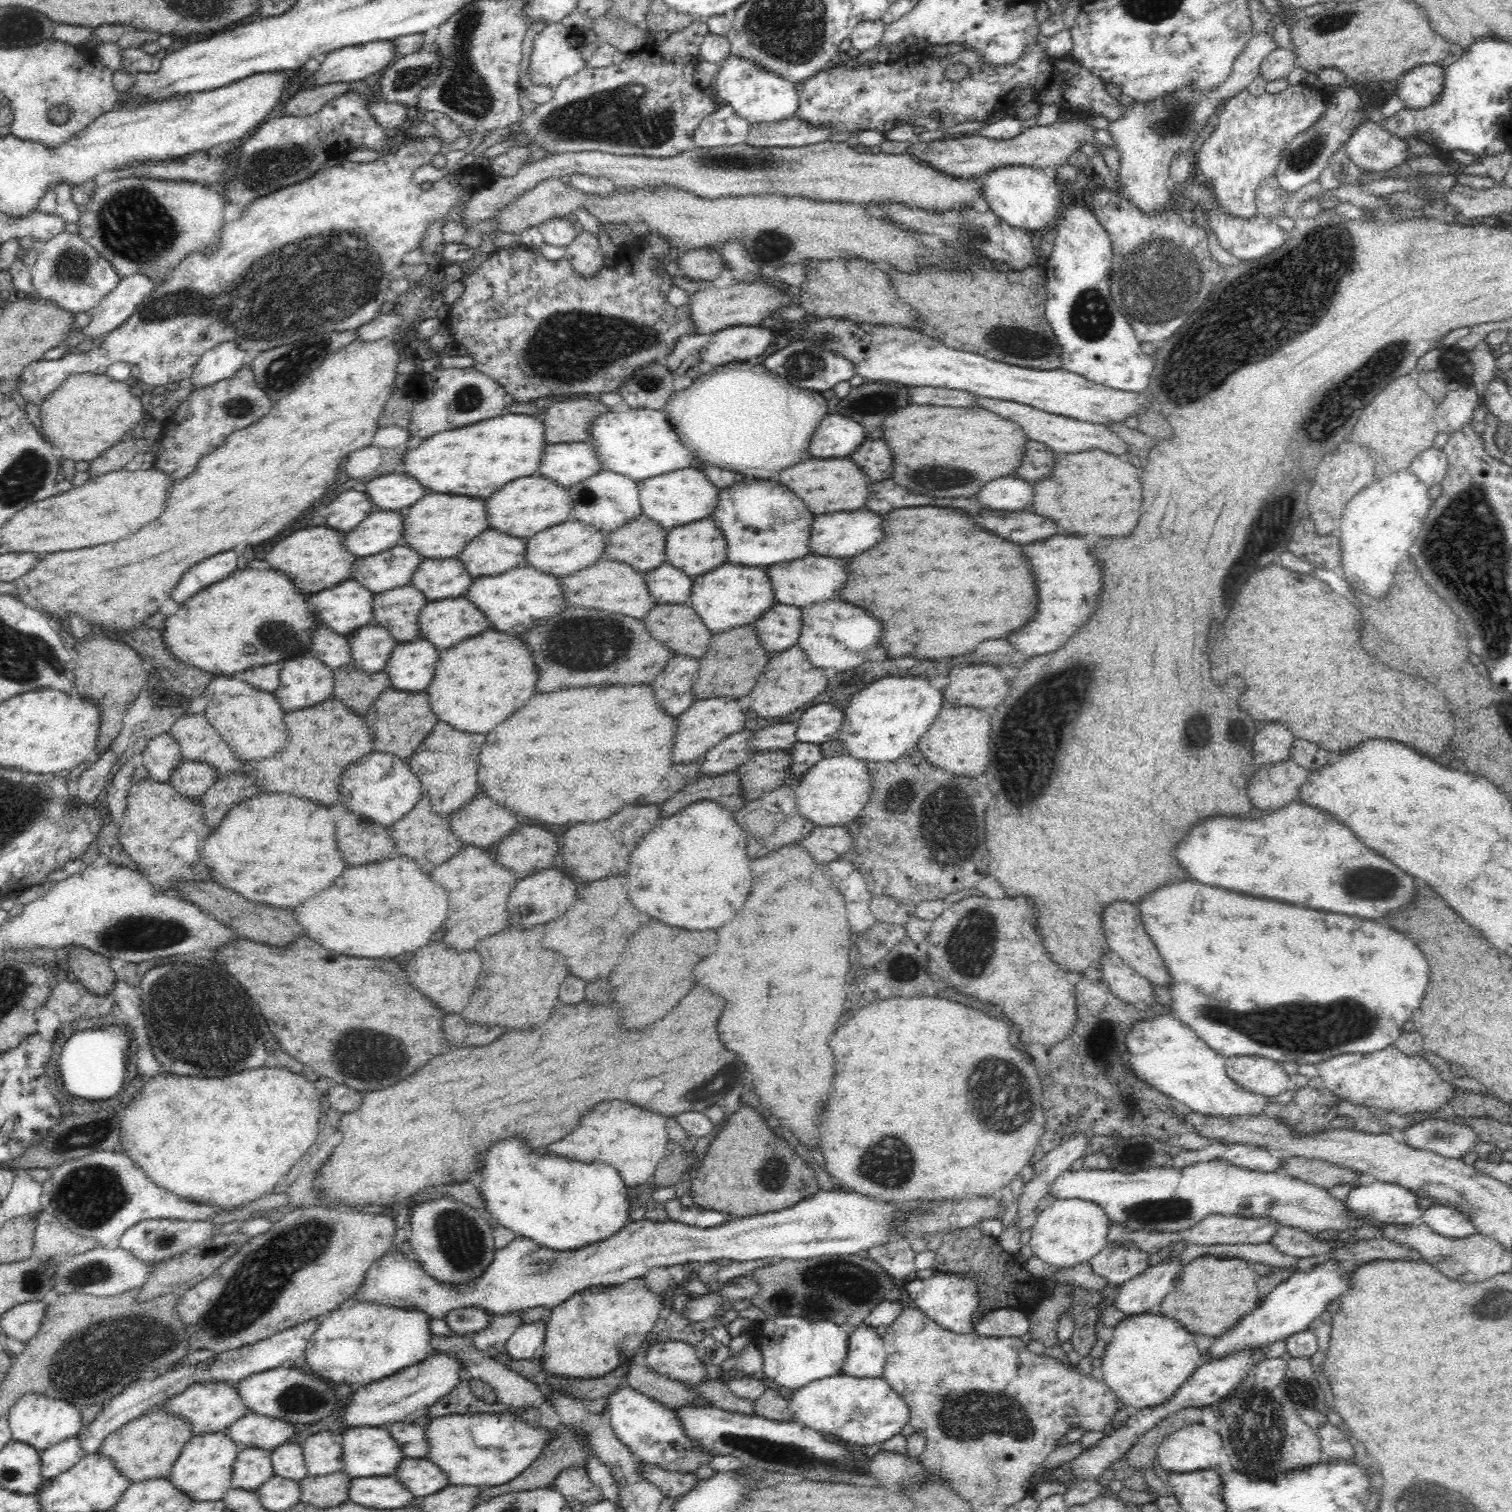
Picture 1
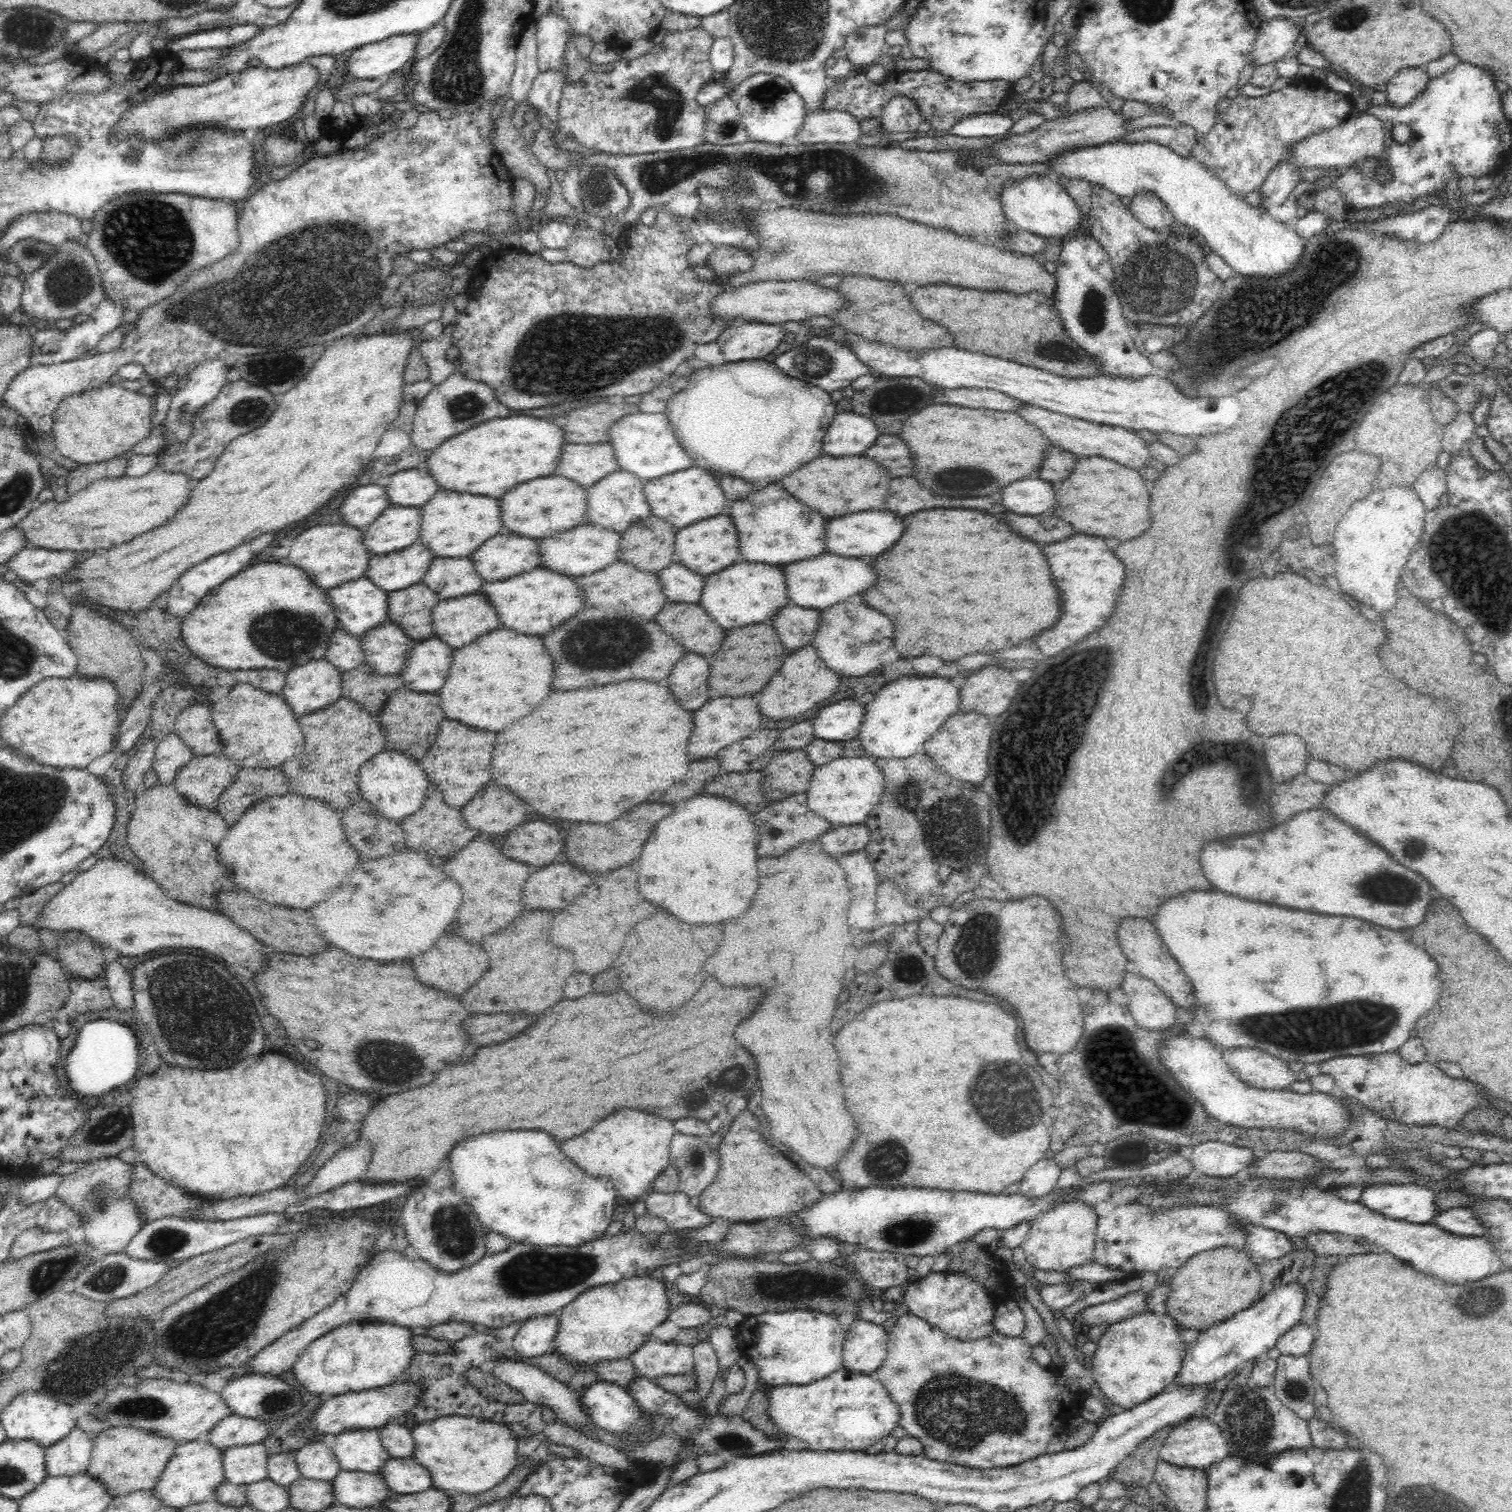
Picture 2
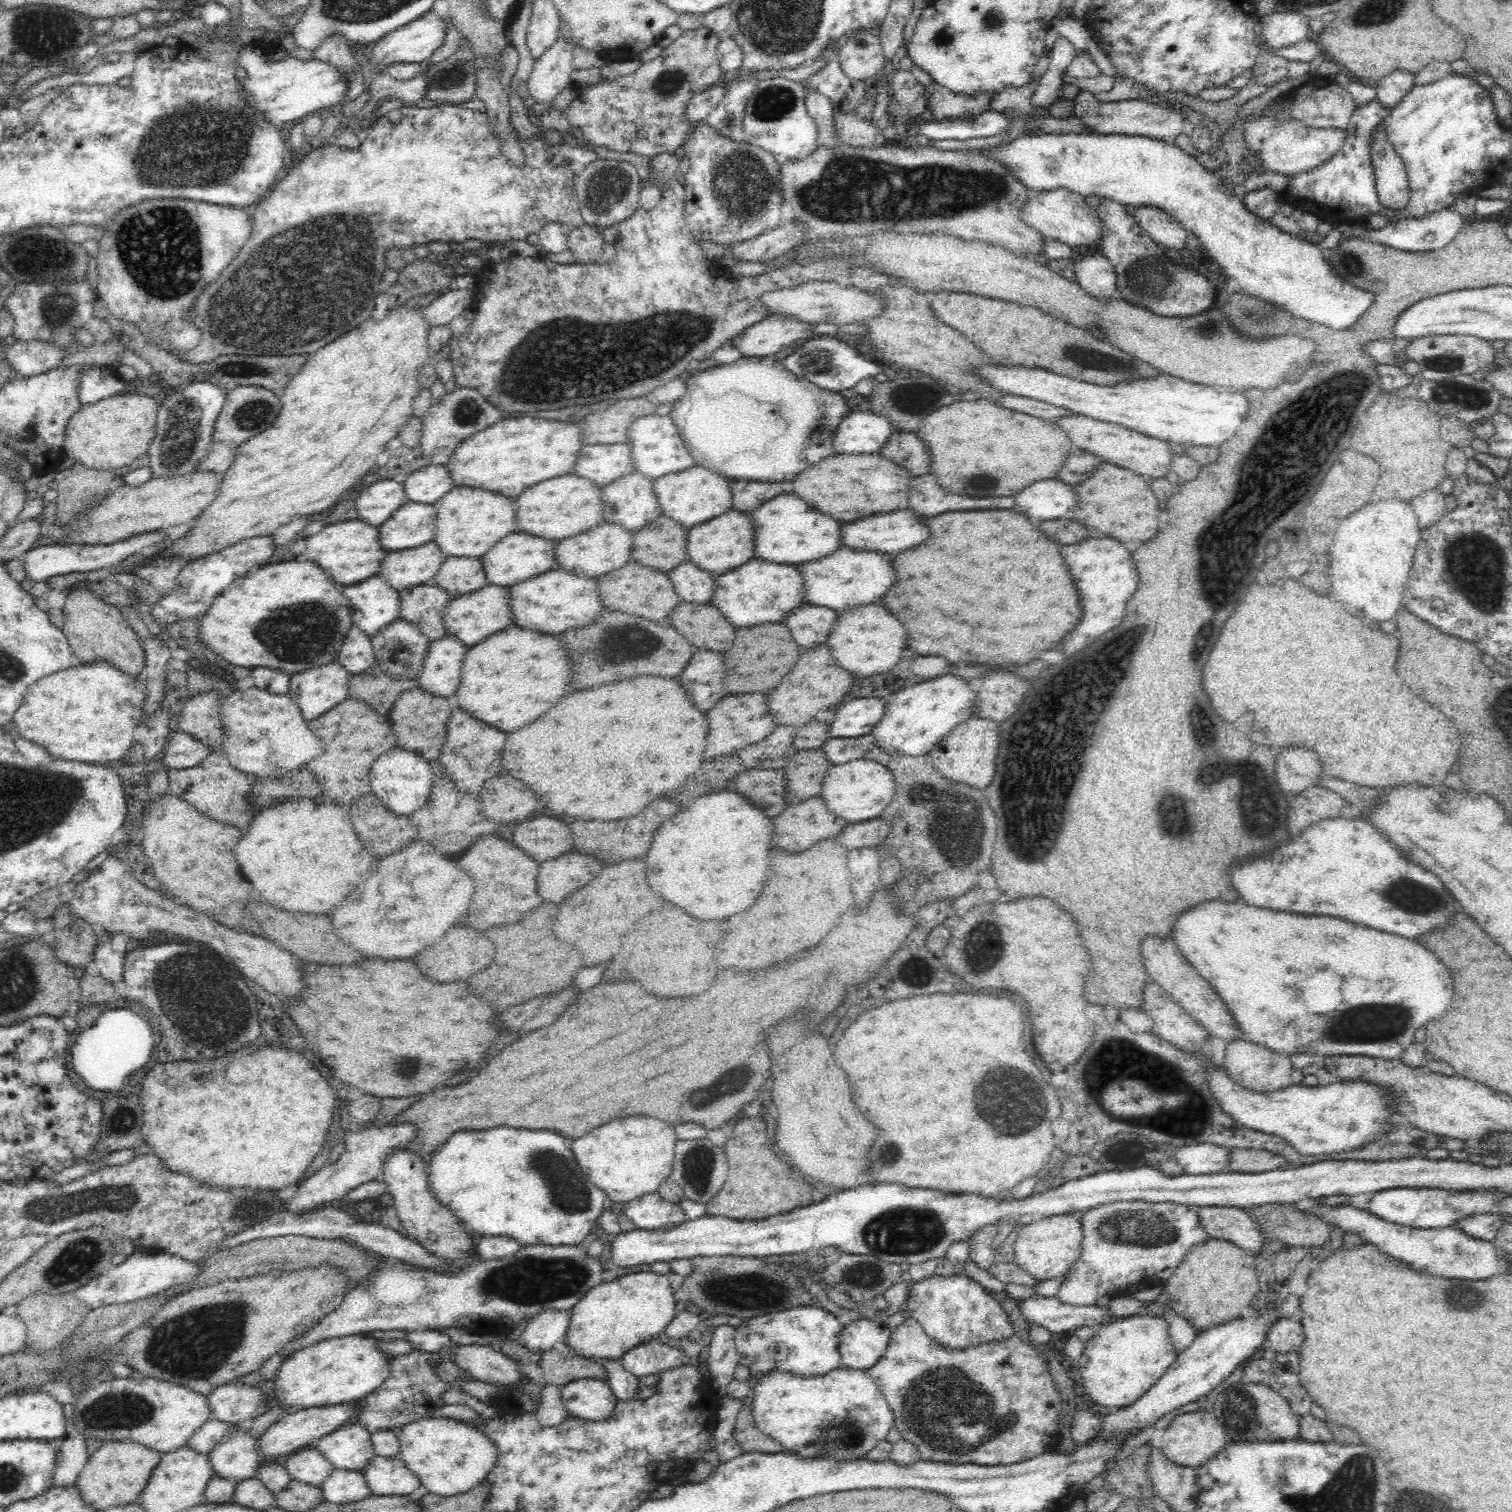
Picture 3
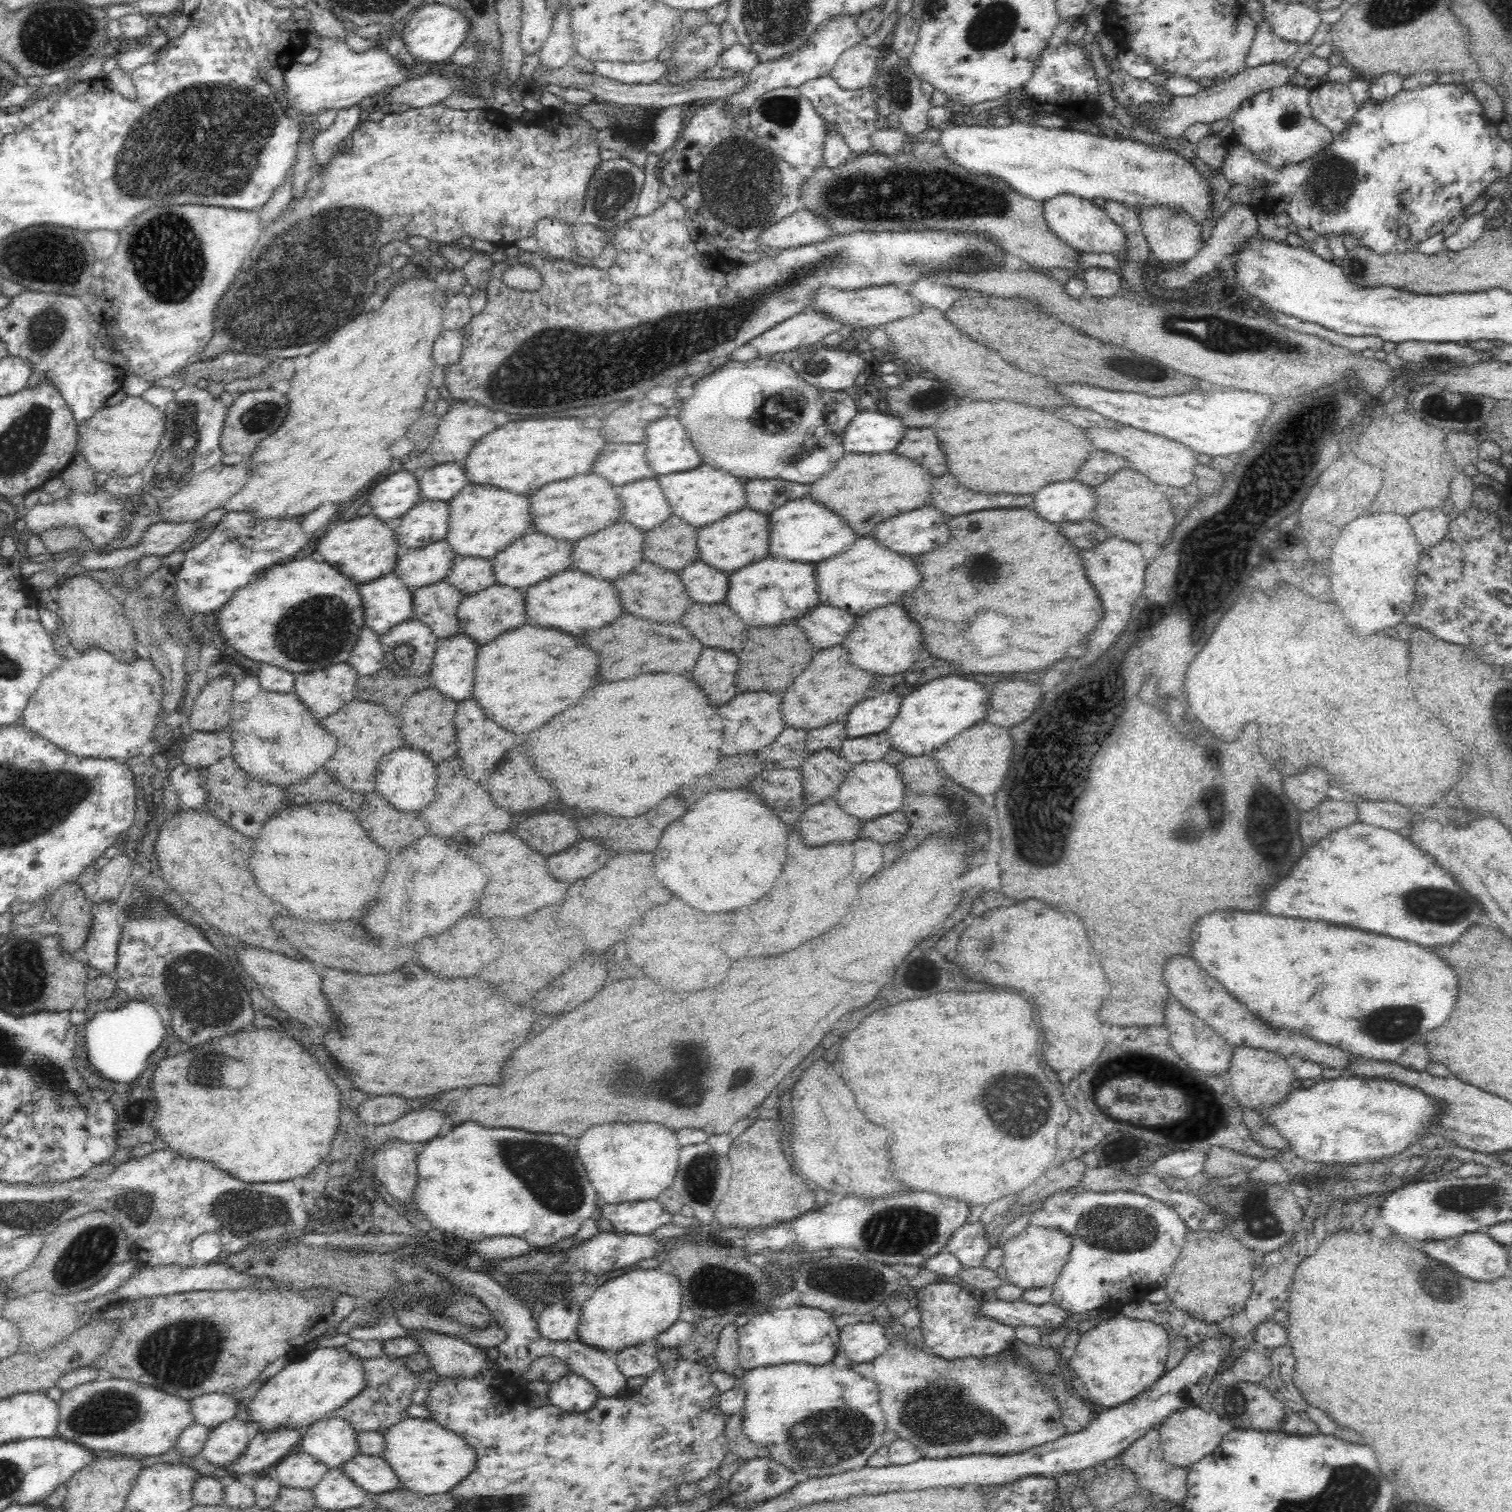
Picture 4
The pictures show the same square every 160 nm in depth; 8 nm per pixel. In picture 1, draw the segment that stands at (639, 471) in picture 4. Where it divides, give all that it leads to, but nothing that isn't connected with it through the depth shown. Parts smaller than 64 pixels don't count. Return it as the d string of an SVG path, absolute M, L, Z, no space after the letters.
M588 440L546 445L538 474L571 489L602 470L594 445Z

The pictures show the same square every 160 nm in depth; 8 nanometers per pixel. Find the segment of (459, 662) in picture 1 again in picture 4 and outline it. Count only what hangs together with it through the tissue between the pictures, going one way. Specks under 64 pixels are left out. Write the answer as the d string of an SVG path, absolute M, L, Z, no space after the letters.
M522 626L518 630L505 632L492 640L490 644L480 648L476 660L476 684L474 684L474 700L480 702L484 714L494 720L498 726L506 728L514 734L530 734L546 724L550 718L576 704L586 690L596 686L598 674L598 656L584 648L574 636L540 626Z

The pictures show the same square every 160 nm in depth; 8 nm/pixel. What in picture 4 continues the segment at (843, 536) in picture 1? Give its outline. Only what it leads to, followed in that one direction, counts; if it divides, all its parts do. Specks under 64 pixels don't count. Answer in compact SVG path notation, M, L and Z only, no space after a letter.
M924 506L920 510L906 512L906 514L898 514L890 520L886 520L886 524L880 524L875 528L876 534L874 538L882 546L889 548L898 554L908 554L908 556L920 556L926 552L932 552L934 548L940 548L942 544L946 544L946 540L950 540L950 528L948 528L948 520L944 518L942 510L932 508L932 506Z

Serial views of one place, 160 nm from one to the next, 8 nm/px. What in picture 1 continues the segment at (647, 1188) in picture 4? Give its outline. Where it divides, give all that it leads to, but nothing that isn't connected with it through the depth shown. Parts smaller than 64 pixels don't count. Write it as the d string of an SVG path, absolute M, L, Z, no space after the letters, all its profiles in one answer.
M606 1102L598 1104L592 1112L582 1118L582 1124L568 1134L564 1140L548 1146L550 1152L566 1156L578 1162L602 1162L612 1166L620 1175L622 1182L633 1194L644 1189L657 1170L660 1160L665 1156L669 1134L666 1118L646 1112L628 1102Z

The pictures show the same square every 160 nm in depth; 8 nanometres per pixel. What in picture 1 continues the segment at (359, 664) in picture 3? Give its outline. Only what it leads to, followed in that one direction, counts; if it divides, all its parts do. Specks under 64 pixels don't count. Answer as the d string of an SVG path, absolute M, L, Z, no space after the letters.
M326 626L314 629L311 645L306 652L319 658L332 670L343 667L353 660L347 637Z

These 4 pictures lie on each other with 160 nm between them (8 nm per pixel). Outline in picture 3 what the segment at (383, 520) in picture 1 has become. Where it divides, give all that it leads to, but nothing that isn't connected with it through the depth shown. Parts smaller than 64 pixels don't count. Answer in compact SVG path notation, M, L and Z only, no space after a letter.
M409 500L379 526L380 544L384 550L396 552L434 541L437 514L433 504Z

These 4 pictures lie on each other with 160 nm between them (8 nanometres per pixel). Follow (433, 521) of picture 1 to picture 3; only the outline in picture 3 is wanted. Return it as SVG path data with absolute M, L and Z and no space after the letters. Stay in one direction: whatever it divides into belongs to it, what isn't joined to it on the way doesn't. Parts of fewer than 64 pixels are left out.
M454 487L434 505L438 511L434 542L448 557L480 558L498 540L518 532L514 502L482 488Z

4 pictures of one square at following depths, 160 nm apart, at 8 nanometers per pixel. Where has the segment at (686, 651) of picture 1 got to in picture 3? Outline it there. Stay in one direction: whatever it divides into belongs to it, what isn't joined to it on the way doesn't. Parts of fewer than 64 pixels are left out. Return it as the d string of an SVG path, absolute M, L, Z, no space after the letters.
M682 604L682 606L678 606L670 614L670 624L676 630L680 630L694 648L724 652L724 650L730 650L732 648L732 642L736 638L734 626L728 624L726 618L722 616L722 612L716 606L710 606L710 604Z

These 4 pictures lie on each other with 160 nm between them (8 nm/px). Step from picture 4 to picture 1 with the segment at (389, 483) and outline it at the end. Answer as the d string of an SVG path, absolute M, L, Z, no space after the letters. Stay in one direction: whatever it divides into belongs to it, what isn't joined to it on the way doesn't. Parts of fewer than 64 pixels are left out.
M348 490L330 504L326 524L347 534L374 510L375 504L366 492Z

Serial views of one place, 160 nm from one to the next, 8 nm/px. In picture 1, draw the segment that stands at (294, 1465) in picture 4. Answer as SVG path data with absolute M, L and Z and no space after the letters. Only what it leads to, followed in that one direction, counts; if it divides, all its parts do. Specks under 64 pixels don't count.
M326 1430L310 1435L303 1442L302 1455L310 1476L328 1476L343 1470L340 1442Z

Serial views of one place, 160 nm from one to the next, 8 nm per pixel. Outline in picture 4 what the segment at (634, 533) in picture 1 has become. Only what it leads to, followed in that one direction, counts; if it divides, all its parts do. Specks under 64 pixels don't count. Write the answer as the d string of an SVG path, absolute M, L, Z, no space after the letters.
M671 514L652 530L644 532L644 558L669 571L680 572L698 560L697 530Z

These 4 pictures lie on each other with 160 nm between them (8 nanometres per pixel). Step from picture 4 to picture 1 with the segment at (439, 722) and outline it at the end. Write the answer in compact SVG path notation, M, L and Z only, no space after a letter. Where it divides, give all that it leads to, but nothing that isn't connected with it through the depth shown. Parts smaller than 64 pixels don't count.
M394 688L386 689L380 698L376 699L374 706L370 707L368 714L363 714L368 728L374 732L374 750L376 752L388 752L398 758L410 758L422 740L432 732L438 718L430 710L428 696L422 692L399 691Z

